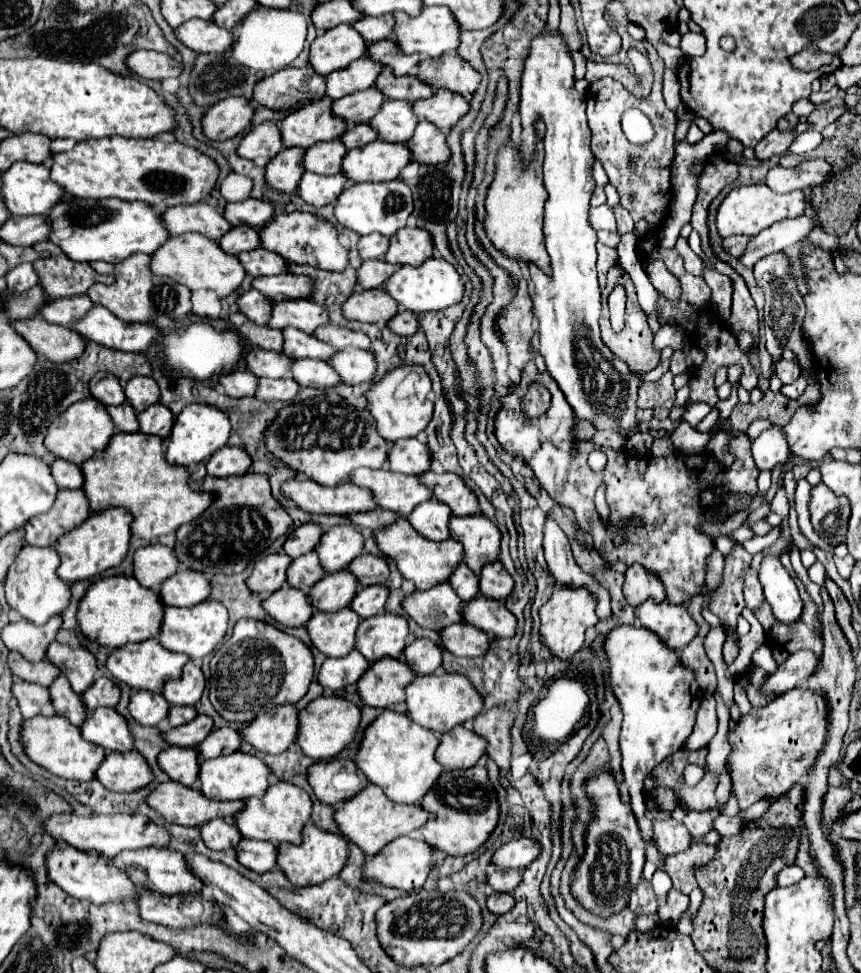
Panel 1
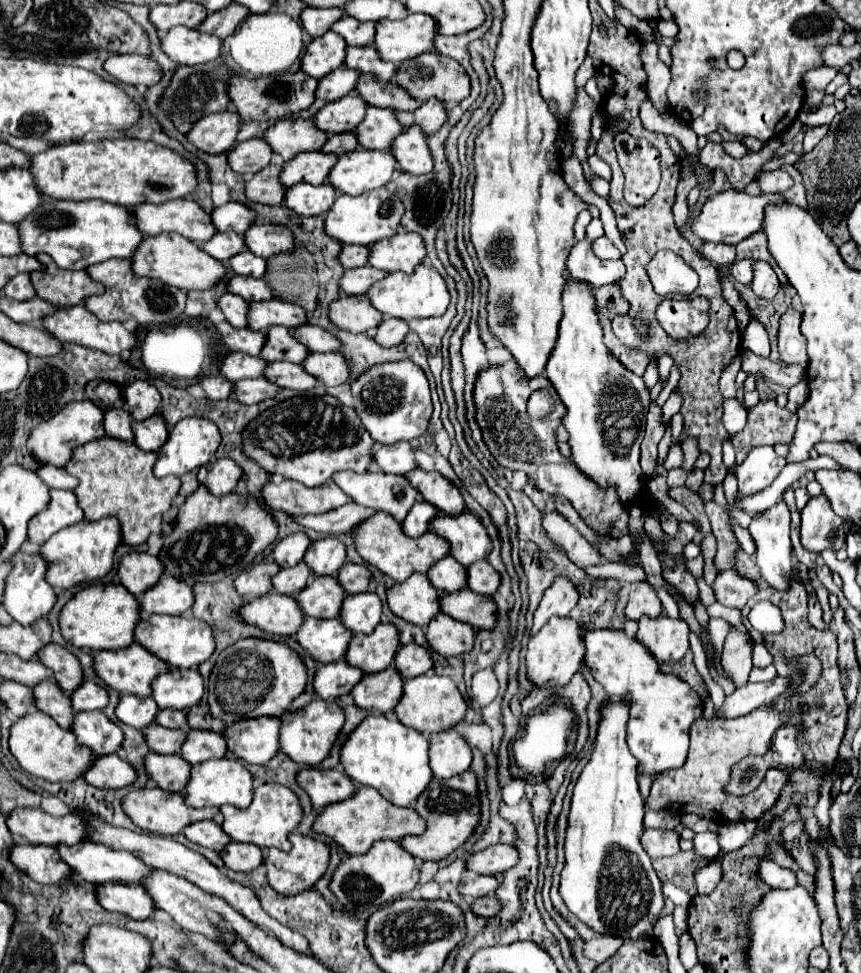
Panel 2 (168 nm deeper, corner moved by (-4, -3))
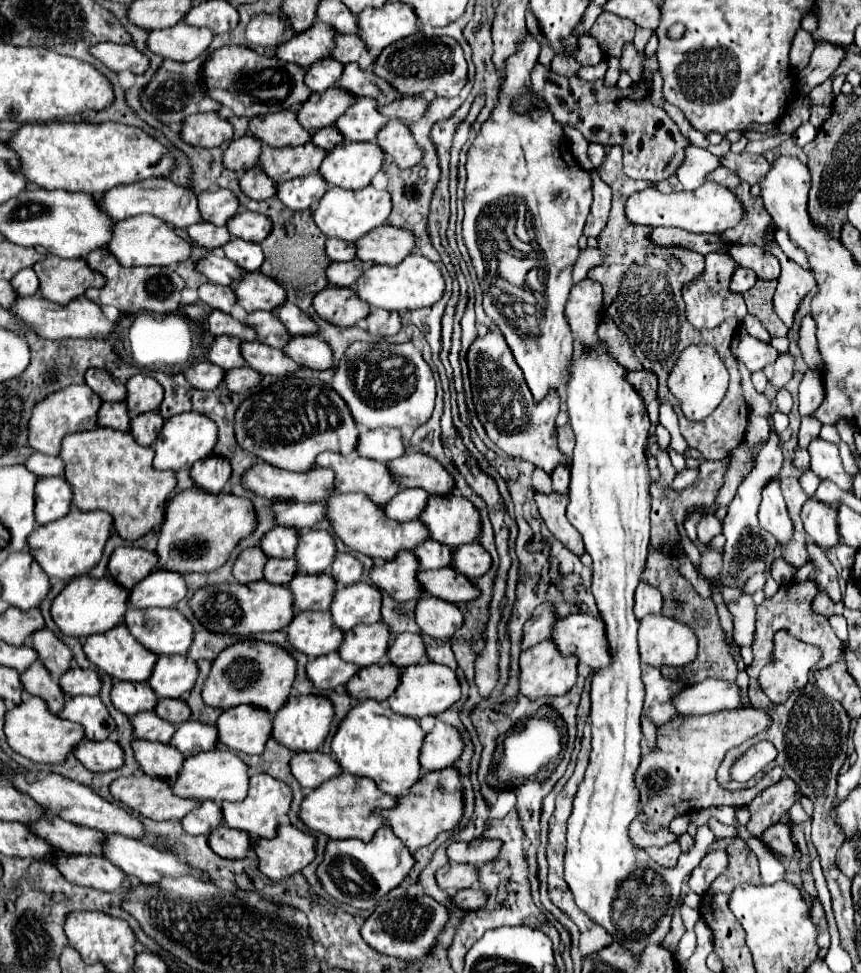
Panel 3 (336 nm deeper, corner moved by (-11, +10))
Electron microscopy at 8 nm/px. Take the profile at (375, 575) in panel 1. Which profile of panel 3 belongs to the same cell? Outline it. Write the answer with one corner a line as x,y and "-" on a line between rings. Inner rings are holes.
337,553
335,561
331,565
331,577
335,579
335,583
341,585
351,585
357,583
361,579
363,573
363,565
349,553

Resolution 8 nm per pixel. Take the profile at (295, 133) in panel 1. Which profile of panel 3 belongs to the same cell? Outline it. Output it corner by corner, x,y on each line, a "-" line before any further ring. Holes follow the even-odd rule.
279,111
275,115
261,115
249,121
249,133
263,145
281,149
287,145
309,143
311,131
303,129
295,111

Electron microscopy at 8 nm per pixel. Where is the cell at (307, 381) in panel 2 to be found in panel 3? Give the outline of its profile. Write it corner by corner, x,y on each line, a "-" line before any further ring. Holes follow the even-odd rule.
243,341
243,347
239,347
239,349
241,349
245,363
251,369
259,371
261,375
285,375
287,371
301,367
301,365
293,363
293,359
289,359
281,349
267,347
265,343

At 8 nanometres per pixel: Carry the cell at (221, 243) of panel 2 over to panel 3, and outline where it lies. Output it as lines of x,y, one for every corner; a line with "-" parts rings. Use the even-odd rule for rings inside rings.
203,221
191,225
187,229
187,233
189,233
189,237
191,237
191,241
195,245
207,247
207,249
217,249
217,247
225,245
231,239
231,235
229,235
225,225
223,227
215,227
213,223
203,223

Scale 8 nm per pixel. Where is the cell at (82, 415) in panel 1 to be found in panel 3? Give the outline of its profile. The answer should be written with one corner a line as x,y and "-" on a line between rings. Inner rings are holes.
71,385
55,395
47,395
33,407
33,415
29,421
29,443
35,451
47,455
59,455
61,439
69,431
83,431
93,429
97,425
97,411
101,407
99,397
87,385

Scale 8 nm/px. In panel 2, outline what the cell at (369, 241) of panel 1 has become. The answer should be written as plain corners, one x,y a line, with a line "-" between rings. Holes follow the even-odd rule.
344,244
342,252
340,252
340,262
344,264
344,268
358,268
358,266
366,266
368,264
368,246
360,246
360,244

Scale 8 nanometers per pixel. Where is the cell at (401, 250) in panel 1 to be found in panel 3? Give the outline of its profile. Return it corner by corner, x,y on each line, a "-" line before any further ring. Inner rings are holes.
383,223
355,241
355,257
381,265
399,265
415,247
413,233

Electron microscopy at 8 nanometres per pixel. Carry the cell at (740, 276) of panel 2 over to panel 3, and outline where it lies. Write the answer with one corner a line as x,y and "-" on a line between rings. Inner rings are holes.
737,267
737,271
731,277
729,287
731,287
733,293
745,293
745,291
749,291
755,285
755,281
757,281
757,275
753,271

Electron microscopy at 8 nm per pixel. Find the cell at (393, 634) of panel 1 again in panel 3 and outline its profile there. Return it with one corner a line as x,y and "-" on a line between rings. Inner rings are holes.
383,621
373,625
359,625
345,633
345,639
339,647
341,659
355,663
357,667
369,667
381,663
387,653
391,633

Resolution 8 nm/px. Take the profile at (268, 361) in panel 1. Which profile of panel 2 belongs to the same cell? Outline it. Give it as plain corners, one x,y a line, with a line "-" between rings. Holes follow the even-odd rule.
230,352
222,364
220,364
220,372
236,382
236,380
242,380
242,378
258,378
262,376
264,368
268,366
268,362
260,356
248,356
248,354
242,354
242,352

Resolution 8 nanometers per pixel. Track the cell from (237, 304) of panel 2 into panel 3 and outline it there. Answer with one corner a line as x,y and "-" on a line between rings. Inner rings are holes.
203,283
197,289
197,293
199,293
199,299
205,301
209,307
213,307
213,309
225,307
225,309
219,309
225,313
229,313
231,307
235,305
235,293
231,287
223,287
223,285
215,285
215,283

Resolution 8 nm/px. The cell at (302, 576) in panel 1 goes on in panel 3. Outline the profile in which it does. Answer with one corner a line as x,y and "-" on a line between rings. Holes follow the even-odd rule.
269,559
263,569
265,581
275,585
287,585
295,573
297,573
295,559

